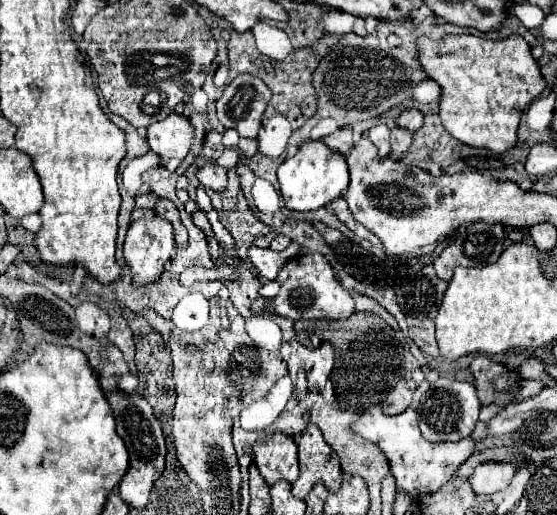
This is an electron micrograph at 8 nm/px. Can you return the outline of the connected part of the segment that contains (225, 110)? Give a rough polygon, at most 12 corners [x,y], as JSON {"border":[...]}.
{"border":[[241,73],[223,89],[217,117],[255,139],[271,91]]}

